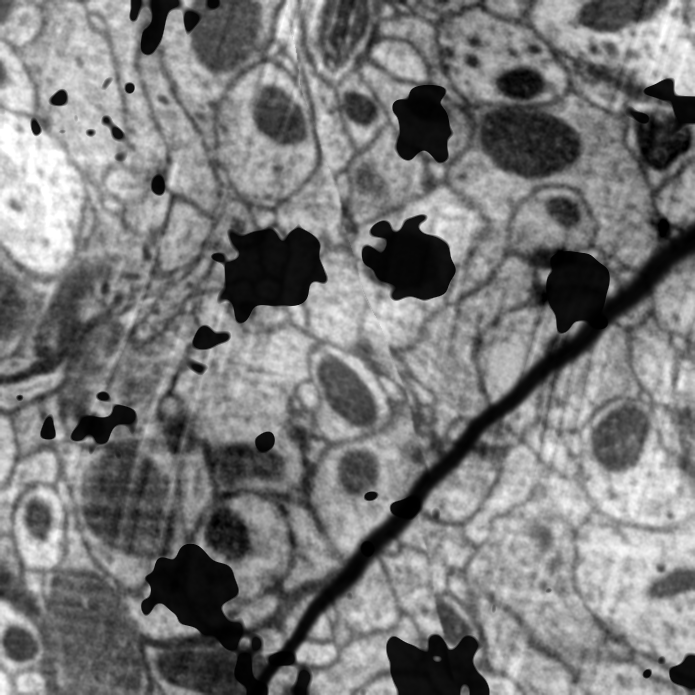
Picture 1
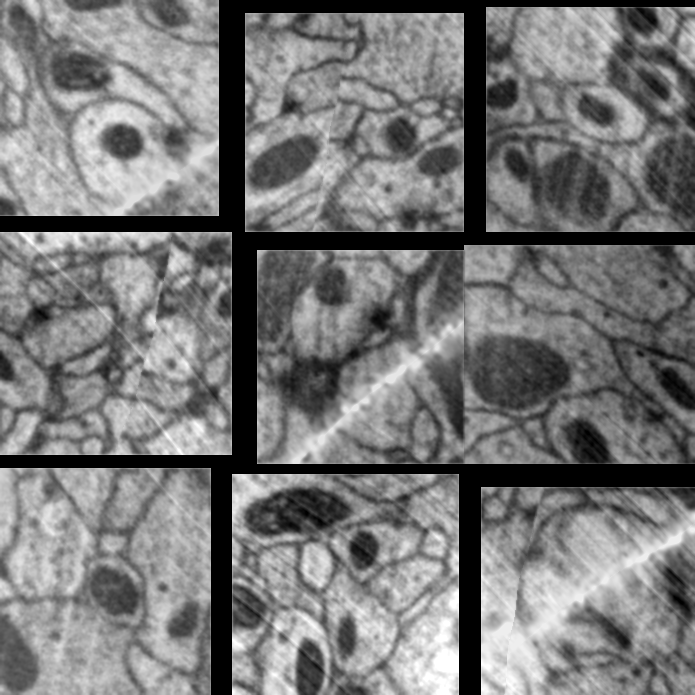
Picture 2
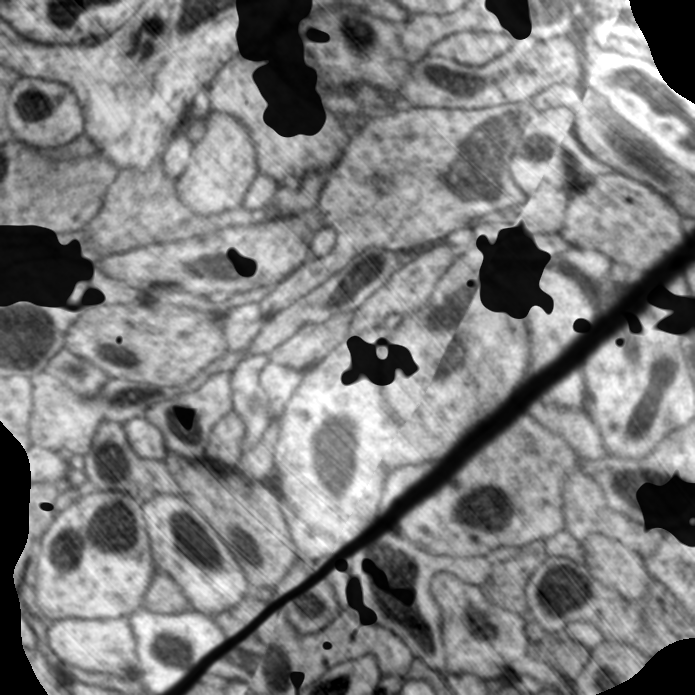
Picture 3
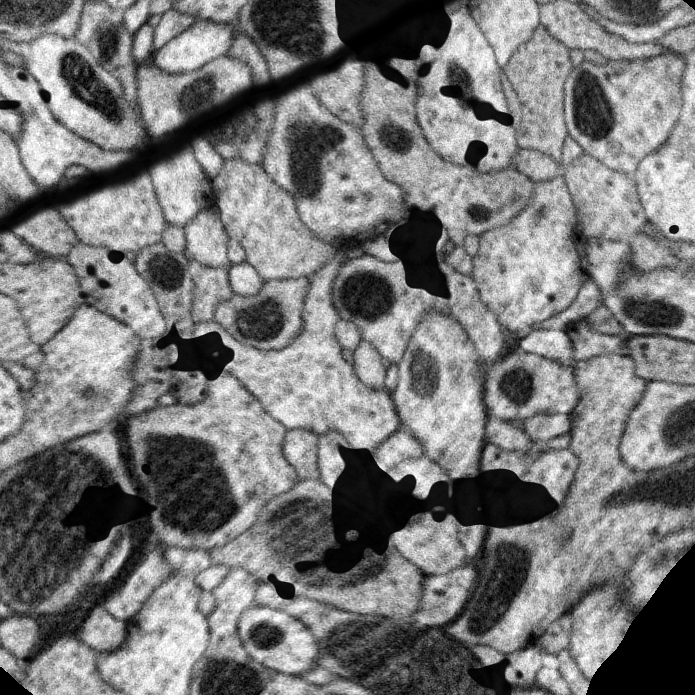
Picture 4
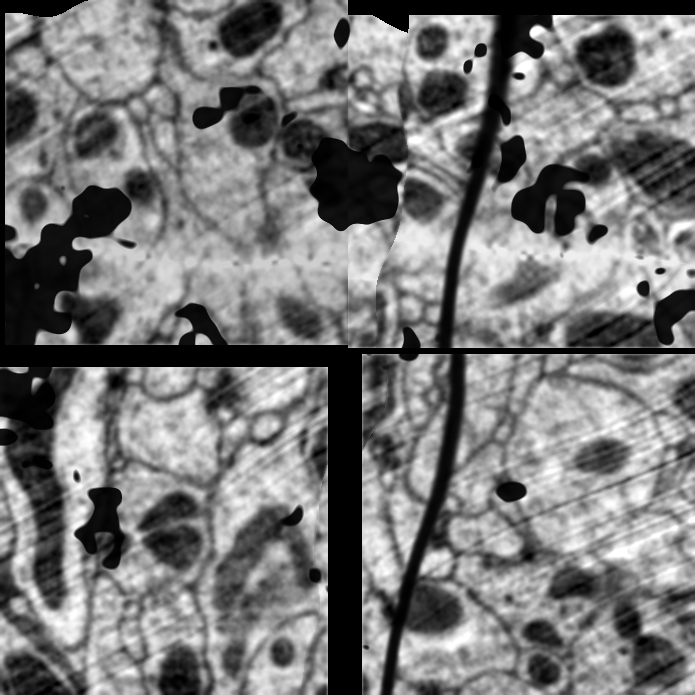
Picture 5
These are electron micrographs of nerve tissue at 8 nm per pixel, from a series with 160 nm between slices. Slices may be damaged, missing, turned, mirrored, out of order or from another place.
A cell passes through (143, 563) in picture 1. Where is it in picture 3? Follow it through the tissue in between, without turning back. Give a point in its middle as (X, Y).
(473, 49)

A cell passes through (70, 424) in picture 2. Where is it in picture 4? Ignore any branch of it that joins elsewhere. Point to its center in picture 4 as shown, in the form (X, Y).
(264, 323)

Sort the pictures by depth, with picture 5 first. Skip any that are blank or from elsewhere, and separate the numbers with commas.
5, 3, 2, 1, 4

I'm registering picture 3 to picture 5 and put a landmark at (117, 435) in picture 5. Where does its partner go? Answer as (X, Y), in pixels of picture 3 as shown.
(243, 79)

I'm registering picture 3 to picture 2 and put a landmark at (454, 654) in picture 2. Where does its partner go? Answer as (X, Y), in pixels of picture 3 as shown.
(327, 475)

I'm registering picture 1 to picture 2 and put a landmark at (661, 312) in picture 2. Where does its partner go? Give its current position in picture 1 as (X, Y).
(128, 146)

